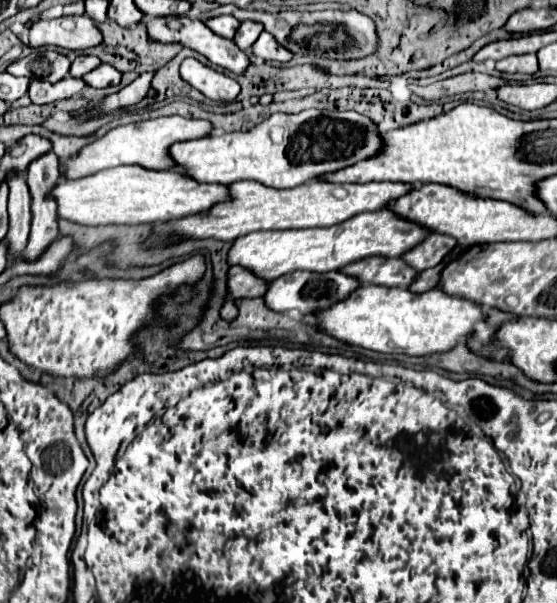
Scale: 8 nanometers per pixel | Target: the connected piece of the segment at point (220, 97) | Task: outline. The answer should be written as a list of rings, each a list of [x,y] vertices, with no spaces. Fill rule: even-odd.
[[[185,58],[181,64],[181,78],[187,80],[195,90],[205,94],[215,102],[231,102],[239,94],[239,84],[235,78],[201,64],[195,58]]]

